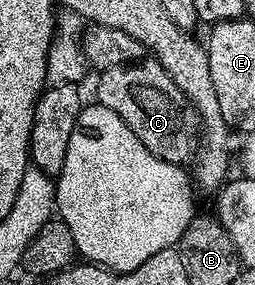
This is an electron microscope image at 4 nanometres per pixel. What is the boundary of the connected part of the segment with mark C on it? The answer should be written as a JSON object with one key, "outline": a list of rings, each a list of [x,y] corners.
{"outline":[[[136,60],[129,66],[104,70],[98,78],[99,83],[95,86],[98,105],[117,112],[133,136],[137,136],[137,140],[141,140],[141,144],[145,144],[153,156],[178,167],[194,159],[201,141],[201,119],[158,62]]]}

